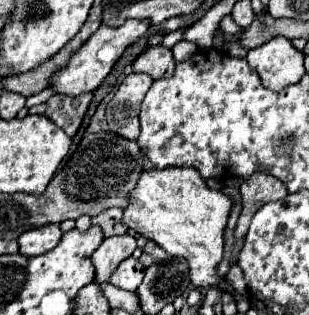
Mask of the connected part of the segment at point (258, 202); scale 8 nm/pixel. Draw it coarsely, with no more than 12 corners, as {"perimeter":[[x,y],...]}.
{"perimeter":[[253,173],[241,185],[243,211],[235,239],[249,229],[251,215],[269,201],[287,195],[283,181]]}

